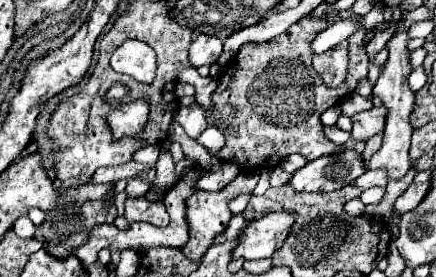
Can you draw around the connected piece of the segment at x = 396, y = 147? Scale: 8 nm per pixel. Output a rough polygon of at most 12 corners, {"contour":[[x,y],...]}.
{"contour":[[408,31],[388,41],[374,95],[388,107],[384,141],[368,167],[388,179],[412,167],[414,93]]}

